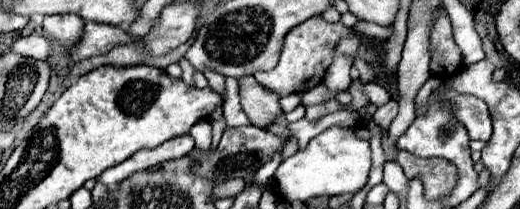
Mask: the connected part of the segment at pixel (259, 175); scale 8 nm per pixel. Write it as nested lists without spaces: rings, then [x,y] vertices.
[[[276,153],[276,157],[272,157],[272,161],[266,163],[266,167],[260,167],[260,169],[254,173],[252,183],[254,183],[254,185],[264,185],[268,179],[272,179],[272,175],[274,175],[274,171],[276,171],[278,165],[280,165],[280,153]]]

